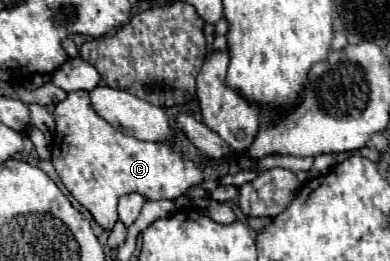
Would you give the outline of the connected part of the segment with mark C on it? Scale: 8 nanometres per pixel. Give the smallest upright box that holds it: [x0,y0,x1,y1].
[52,90,204,230]

